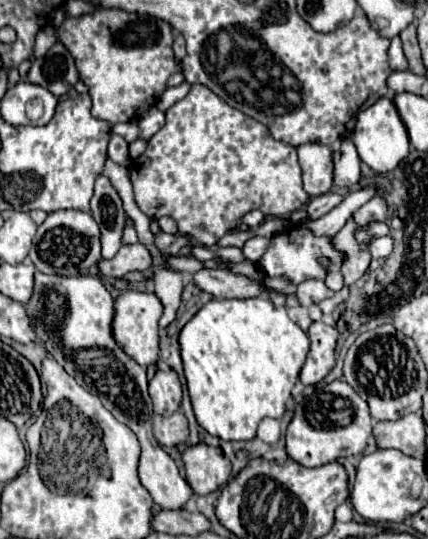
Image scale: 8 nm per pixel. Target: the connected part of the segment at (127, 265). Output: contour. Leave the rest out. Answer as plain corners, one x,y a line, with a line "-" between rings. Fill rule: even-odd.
131,244
131,246
121,246
121,250
115,254
111,260
99,260
99,270
105,276
121,278
129,272
135,270
147,270
153,264
151,252
143,244

